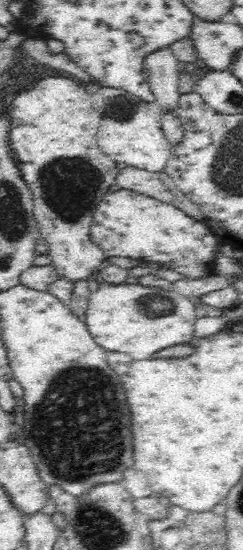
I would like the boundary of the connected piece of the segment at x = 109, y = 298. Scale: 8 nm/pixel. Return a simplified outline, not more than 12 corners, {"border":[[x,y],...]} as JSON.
{"border":[[103,283],[83,321],[105,351],[189,343],[195,300]]}

